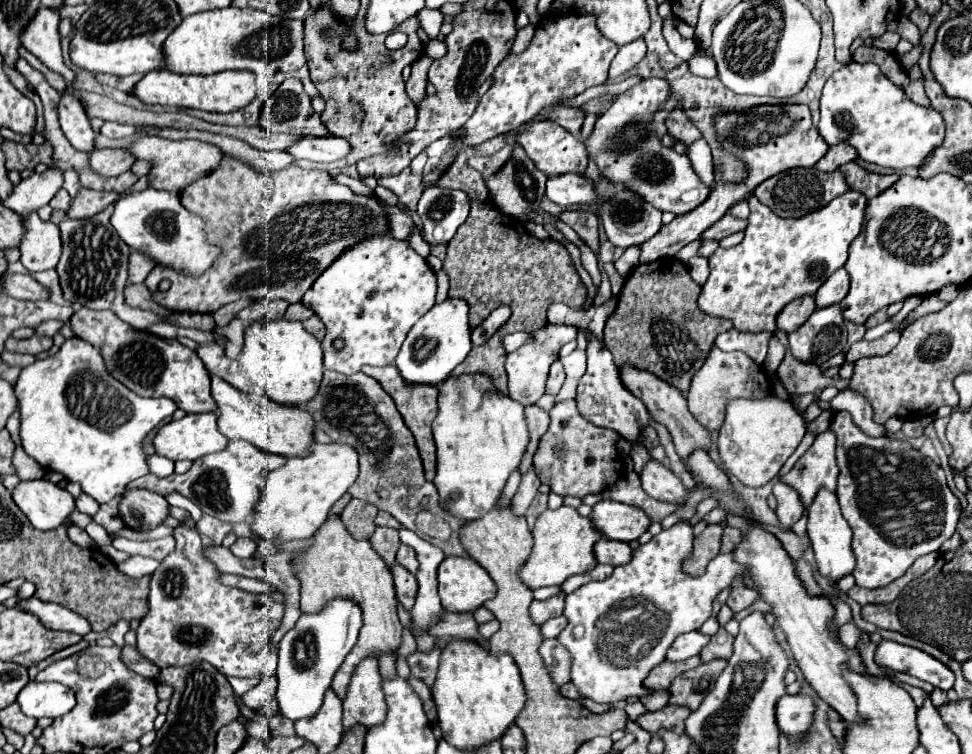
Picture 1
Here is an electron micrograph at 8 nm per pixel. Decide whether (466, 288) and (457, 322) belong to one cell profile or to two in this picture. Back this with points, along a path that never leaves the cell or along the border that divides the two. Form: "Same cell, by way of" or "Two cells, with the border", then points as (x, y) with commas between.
Two cells, with the border (450, 295), (453, 295), (457, 298), (464, 298), (467, 301), (467, 304), (469, 304), (468, 321), (472, 329)

